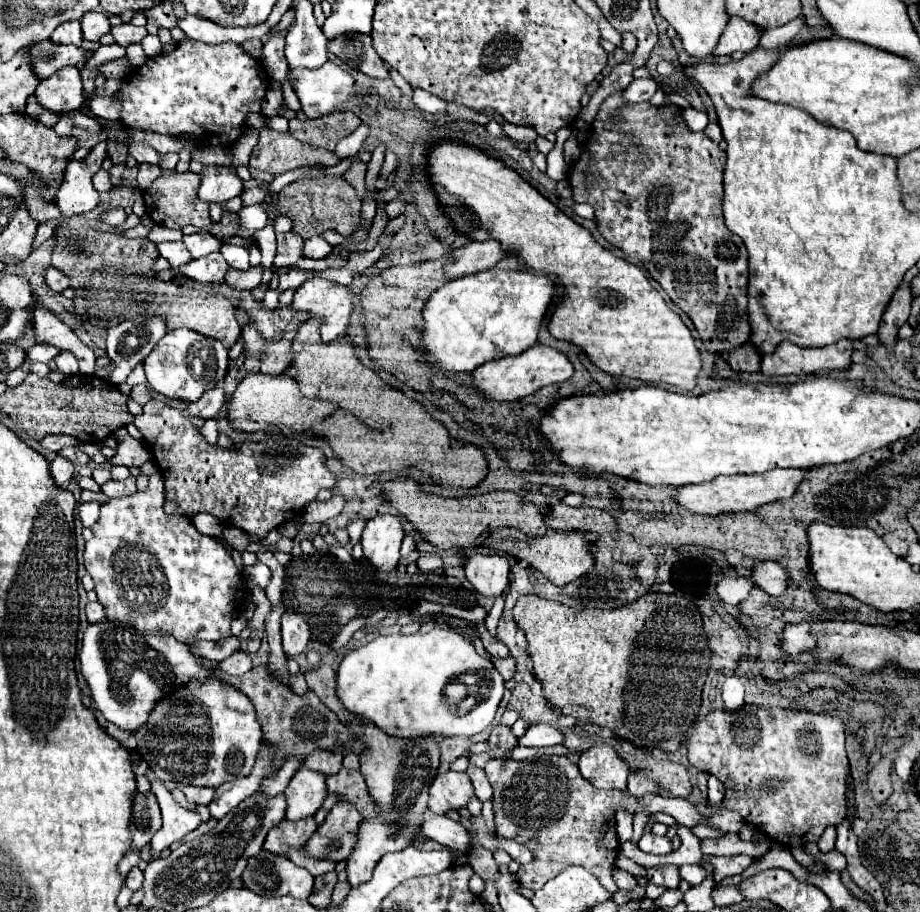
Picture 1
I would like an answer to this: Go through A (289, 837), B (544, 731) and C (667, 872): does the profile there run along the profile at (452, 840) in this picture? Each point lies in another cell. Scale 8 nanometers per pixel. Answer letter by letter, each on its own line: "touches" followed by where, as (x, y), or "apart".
A: apart
B: apart
C: apart

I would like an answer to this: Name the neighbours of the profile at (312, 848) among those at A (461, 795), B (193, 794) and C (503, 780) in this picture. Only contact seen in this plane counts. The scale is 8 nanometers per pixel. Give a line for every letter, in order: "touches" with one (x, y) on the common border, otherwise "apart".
A: apart
B: apart
C: apart

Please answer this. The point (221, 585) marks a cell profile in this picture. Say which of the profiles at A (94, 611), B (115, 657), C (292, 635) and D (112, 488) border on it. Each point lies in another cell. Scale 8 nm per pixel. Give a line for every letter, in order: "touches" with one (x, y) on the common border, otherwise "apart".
A: touches (103, 607)
B: touches (159, 633)
C: apart
D: touches (123, 496)

